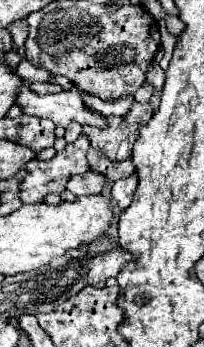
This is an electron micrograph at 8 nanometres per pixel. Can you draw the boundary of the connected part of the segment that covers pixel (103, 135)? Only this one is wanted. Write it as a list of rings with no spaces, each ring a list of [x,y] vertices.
[[[133,103],[125,117],[107,117],[107,127],[97,129],[91,125],[83,127],[83,133],[91,141],[91,147],[101,149],[113,161],[131,159],[133,143],[139,135],[139,125],[145,125],[153,115],[151,105]]]

